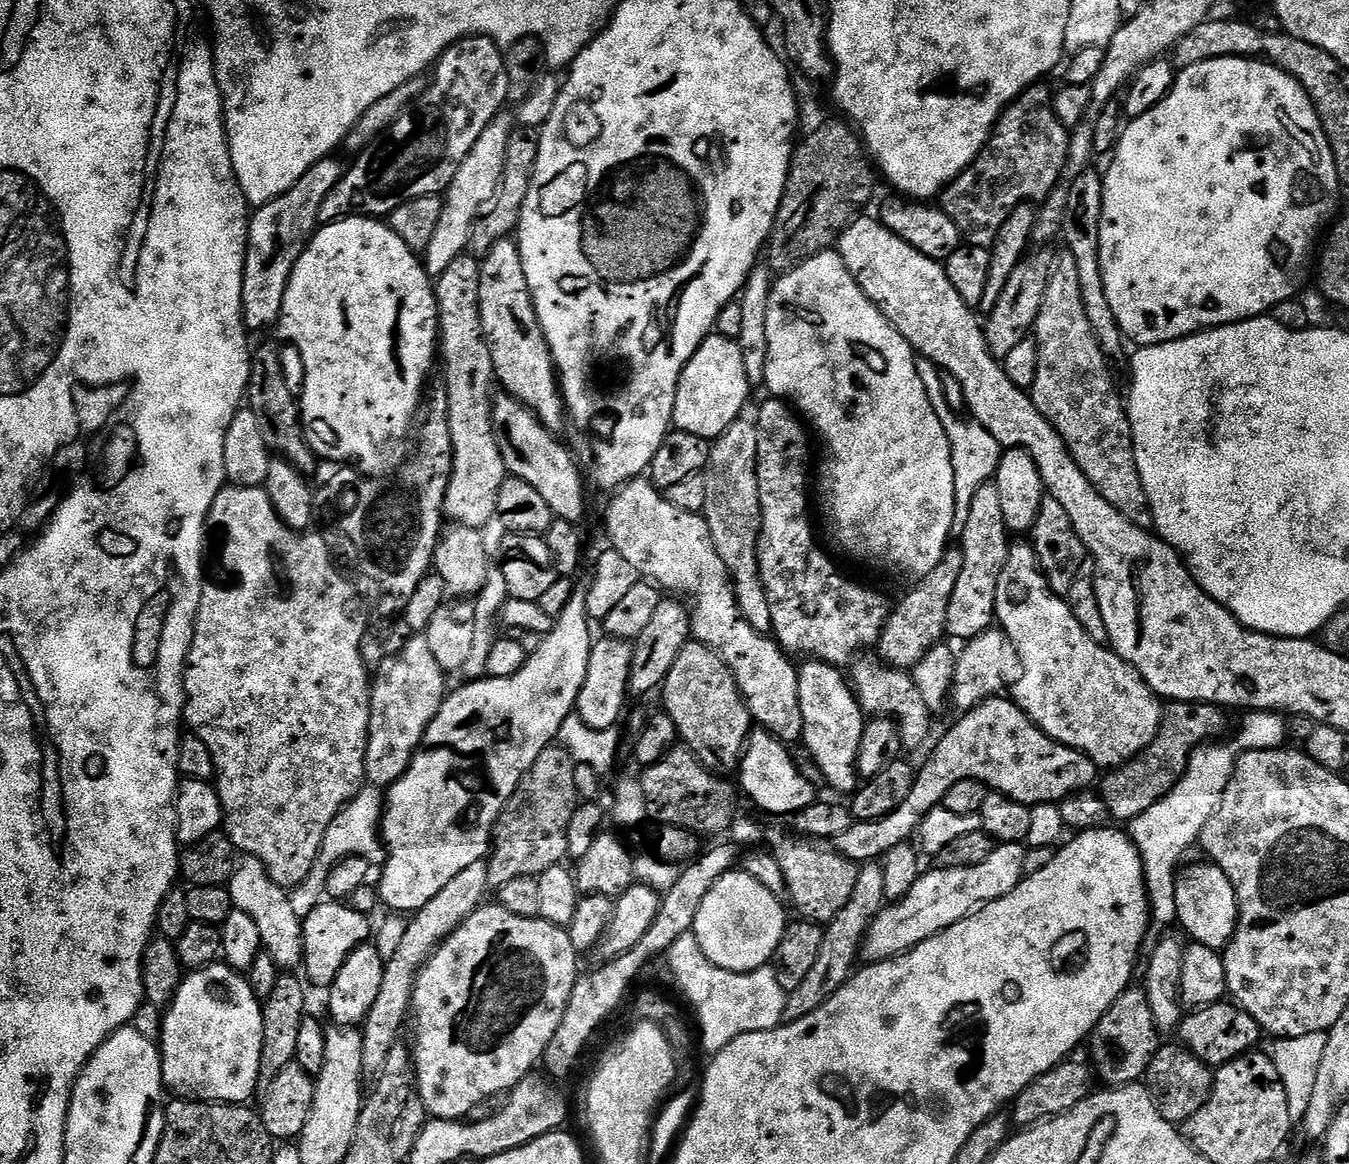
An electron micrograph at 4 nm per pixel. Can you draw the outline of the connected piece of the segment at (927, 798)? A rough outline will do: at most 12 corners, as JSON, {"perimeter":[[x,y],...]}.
{"perimeter":[[997,694],[916,772],[902,806],[834,838],[858,866],[917,835],[954,782],[1019,804],[1095,785],[1096,763]]}

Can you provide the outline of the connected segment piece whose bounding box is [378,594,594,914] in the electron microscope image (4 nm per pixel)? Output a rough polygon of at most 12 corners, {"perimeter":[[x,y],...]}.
{"perimeter":[[583,595],[506,678],[445,695],[386,792],[378,883],[422,910],[559,737]]}

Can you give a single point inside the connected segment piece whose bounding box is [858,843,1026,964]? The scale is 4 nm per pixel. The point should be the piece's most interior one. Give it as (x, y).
(939, 899)

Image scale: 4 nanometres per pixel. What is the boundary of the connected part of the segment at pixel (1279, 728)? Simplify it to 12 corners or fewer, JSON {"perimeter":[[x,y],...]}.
{"perimeter":[[1249,711],[1229,744],[1193,750],[1182,779],[1126,831],[1148,890],[1147,939],[1176,924],[1180,859],[1245,752],[1285,743]]}

